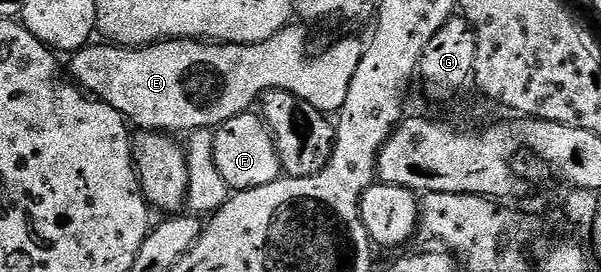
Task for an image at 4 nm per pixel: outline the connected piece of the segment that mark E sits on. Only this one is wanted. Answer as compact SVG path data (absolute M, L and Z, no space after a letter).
M286 26L283 30L279 30L271 38L267 38L258 44L215 44L203 40L158 40L156 44L146 44L144 46L118 46L112 42L90 42L84 48L80 48L78 52L72 53L69 68L73 71L72 79L90 97L102 100L107 106L111 106L115 110L119 110L119 114L124 116L126 121L134 129L142 132L164 132L166 134L188 134L199 130L200 128L217 129L223 122L227 122L231 118L235 118L239 114L250 111L260 101L264 92L270 92L278 88L279 90L287 90L291 94L295 94L299 98L303 98L303 102L311 102L311 106L315 106L315 110L326 114L340 113L343 102L347 102L347 89L351 87L351 78L355 74L355 70L361 61L361 53L363 51L362 41L357 40L337 40L330 46L326 52L321 52L318 56L309 56L309 48L305 45L305 32L301 28L293 28L294 26Z

